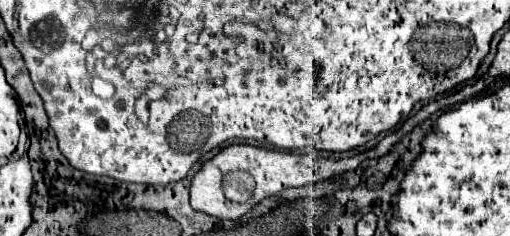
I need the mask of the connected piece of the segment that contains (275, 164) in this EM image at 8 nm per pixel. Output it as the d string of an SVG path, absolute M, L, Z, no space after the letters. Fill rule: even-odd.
M446 97L439 99L439 103L435 100L425 105L415 115L409 117L403 125L387 135L385 139L381 139L373 149L365 151L365 153L359 153L359 155L353 155L353 157L345 157L345 159L327 159L327 157L315 157L315 155L307 155L307 153L289 153L289 151L275 151L275 149L261 149L261 147L253 147L253 145L227 145L223 147L213 159L205 161L201 165L201 169L195 173L193 181L191 181L191 207L195 211L203 211L207 215L213 215L213 217L221 217L221 219L239 219L241 215L245 215L253 205L257 205L261 199L265 197L271 197L271 195L277 195L281 189L287 189L287 187L301 187L301 185L311 185L311 183L317 183L317 181L325 181L333 175L339 175L343 171L349 171L349 169L355 169L361 161L365 159L371 159L371 157L381 157L385 153L389 153L389 149L405 135L409 133L415 125L419 125L421 121L425 121L430 118L438 110L446 109ZM231 171L249 171L253 177L255 177L255 191L253 195L245 201L245 203L235 203L235 201L229 201L225 199L223 191L221 191L221 181L223 181L223 175L231 173Z

